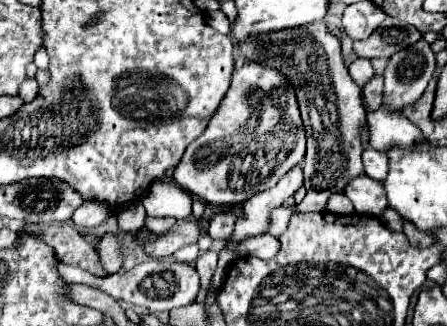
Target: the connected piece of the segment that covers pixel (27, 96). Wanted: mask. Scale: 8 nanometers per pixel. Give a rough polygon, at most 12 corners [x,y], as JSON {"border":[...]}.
{"border":[[27,78],[21,84],[19,98],[33,102],[37,98],[39,86],[35,80]]}

